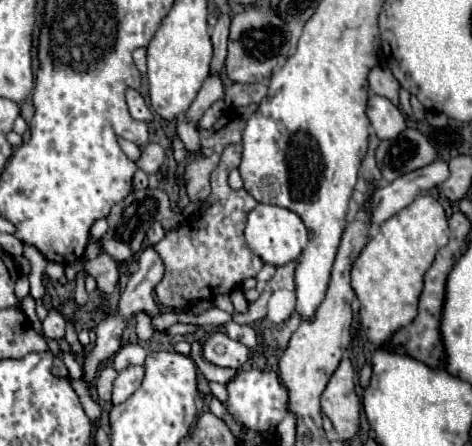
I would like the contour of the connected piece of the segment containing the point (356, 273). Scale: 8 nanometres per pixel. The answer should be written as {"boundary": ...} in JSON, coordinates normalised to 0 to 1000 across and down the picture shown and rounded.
{"boundary":[[[890,437],[860,469],[826,487],[805,509],[805,527],[792,527],[780,540],[780,549],[767,558],[767,567],[758,572],[746,599],[746,648],[754,652],[763,675],[767,738],[792,774],[801,778],[818,774],[831,747],[839,747],[847,733],[869,729],[877,720],[886,702],[886,670],[898,643],[898,612],[911,603],[924,563],[949,545],[949,531],[953,531],[953,513],[949,513],[949,496],[936,460],[915,437]]]}

